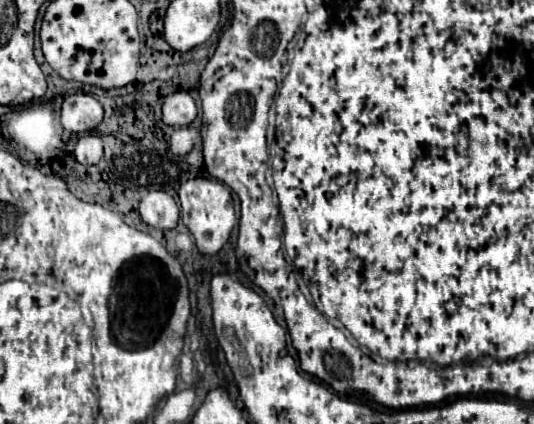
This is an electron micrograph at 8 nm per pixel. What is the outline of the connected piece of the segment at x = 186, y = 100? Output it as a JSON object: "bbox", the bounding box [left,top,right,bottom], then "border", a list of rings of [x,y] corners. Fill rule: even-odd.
{"bbox":[162,91,196,127],"border":[[[176,91],[166,97],[162,107],[162,121],[172,127],[190,125],[196,119],[196,105],[194,99],[186,91]]]}

